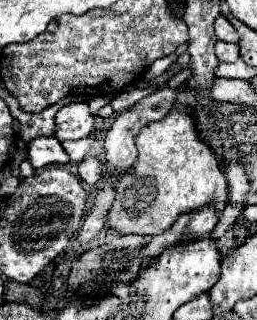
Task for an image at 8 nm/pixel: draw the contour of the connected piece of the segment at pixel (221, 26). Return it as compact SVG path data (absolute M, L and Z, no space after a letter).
M216 17L216 21L214 21L214 33L216 33L216 37L220 39L220 41L230 41L230 43L238 43L238 33L236 33L236 29L228 23L228 19L226 17Z

